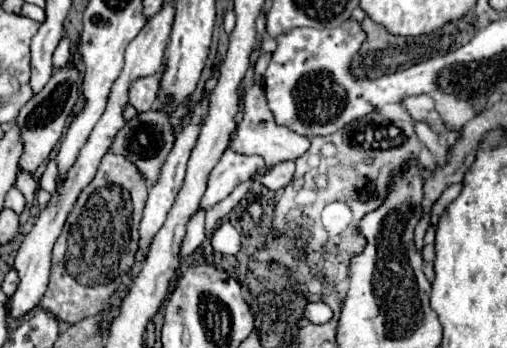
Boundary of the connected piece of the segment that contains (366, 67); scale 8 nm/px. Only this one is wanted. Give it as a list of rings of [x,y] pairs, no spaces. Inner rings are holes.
[[[365,18],[361,22],[361,28],[367,34],[367,38],[361,44],[359,52],[351,60],[351,74],[355,78],[371,78],[371,80],[381,78],[385,74],[405,70],[405,68],[409,68],[413,64],[419,64],[419,62],[425,62],[429,58],[443,56],[445,52],[453,52],[453,48],[461,48],[461,44],[467,44],[475,36],[473,24],[471,24],[469,18],[449,22],[449,24],[443,26],[443,30],[437,30],[437,32],[425,34],[425,36],[415,36],[415,38],[393,36],[393,34],[385,32],[385,28],[381,28],[379,24],[373,24],[373,20],[369,20],[369,18]]]

